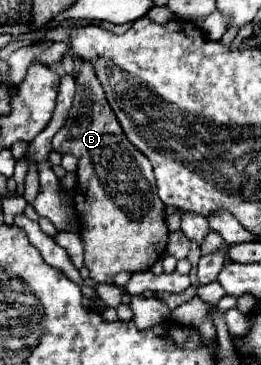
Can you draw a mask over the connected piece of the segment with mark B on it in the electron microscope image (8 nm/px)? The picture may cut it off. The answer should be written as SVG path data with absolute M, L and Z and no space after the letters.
M89 60L81 62L81 70L75 82L77 82L77 92L73 98L73 108L69 112L65 126L53 138L53 150L69 152L79 158L77 190L75 190L79 234L85 248L85 266L89 270L89 276L95 284L101 284L123 270L129 274L149 270L165 254L169 230L163 212L165 204L159 202L157 196L151 162L143 154L139 154L139 150L135 150L135 146L131 146L131 142L123 134L121 124L117 122Z

